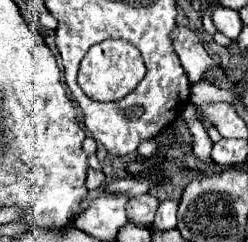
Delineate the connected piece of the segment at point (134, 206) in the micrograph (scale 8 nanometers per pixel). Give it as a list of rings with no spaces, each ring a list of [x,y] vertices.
[[[143,194],[143,196],[133,196],[127,204],[127,218],[135,224],[141,226],[149,226],[153,224],[155,218],[155,210],[159,206],[159,200],[151,194]]]

